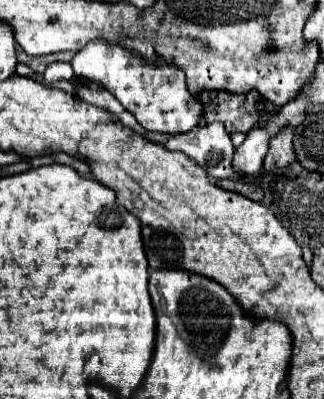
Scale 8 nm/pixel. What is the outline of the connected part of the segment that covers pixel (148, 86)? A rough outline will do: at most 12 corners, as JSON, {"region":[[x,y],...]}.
{"region":[[93,40],[71,60],[147,132],[193,130],[203,106],[177,66]]}

